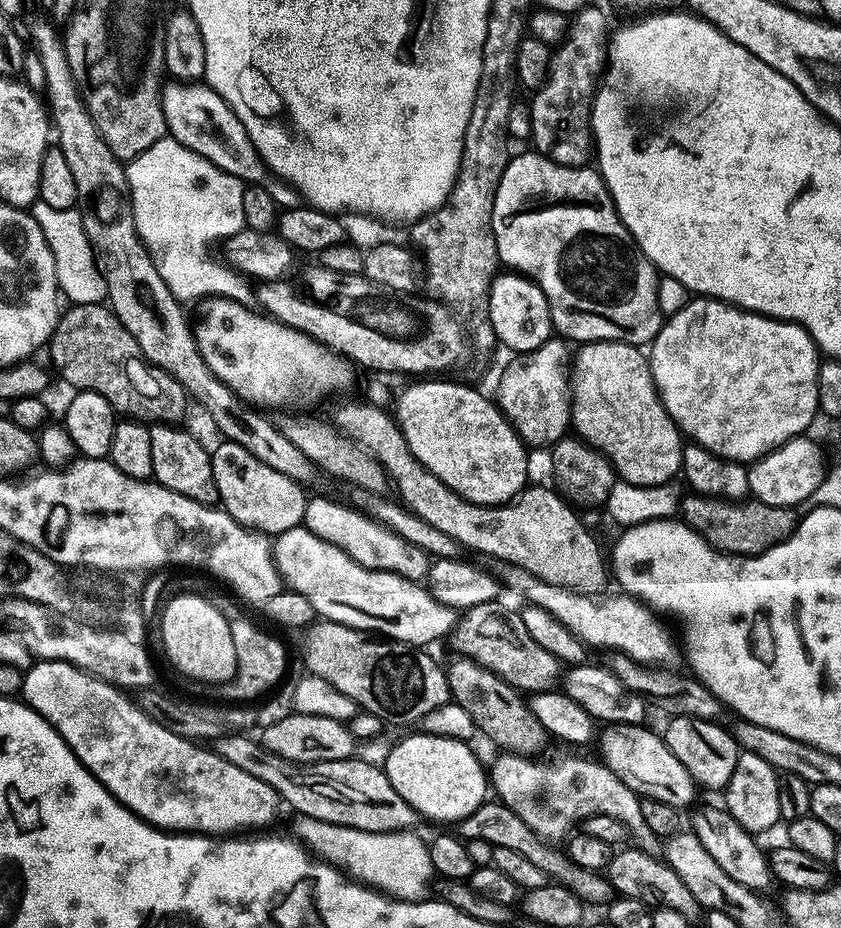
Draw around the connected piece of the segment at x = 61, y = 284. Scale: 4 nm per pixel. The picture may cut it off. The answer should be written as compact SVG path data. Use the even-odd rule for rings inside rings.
M37 199L31 205L30 211L34 222L42 226L42 234L46 238L46 246L50 246L50 254L54 254L54 274L61 297L69 305L104 304L108 298L106 282L96 265L96 255L90 246L90 238L86 238L79 207L57 210L55 206L46 206L46 202Z

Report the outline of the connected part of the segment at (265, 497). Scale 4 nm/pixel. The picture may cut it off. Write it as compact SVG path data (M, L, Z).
M220 442L216 449L211 449L210 455L214 486L218 486L220 495L219 503L239 524L272 538L303 525L309 497L304 496L305 489L297 480L286 478L286 474L278 474L278 470L266 466L266 462L258 462L250 450L231 442Z

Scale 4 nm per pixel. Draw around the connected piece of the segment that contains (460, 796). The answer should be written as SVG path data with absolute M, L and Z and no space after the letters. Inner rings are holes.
M417 731L416 736L400 740L382 760L385 774L390 778L390 786L414 806L421 817L432 820L452 820L458 822L480 804L485 803L487 792L490 792L490 780L486 768L471 752L469 745L462 740L432 736L429 732Z

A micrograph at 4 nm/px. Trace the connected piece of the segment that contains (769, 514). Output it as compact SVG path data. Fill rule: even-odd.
M688 494L688 497L685 495L679 501L678 516L710 547L717 552L726 552L729 556L761 556L790 536L798 523L796 508L770 506L755 498L733 502L695 494Z

